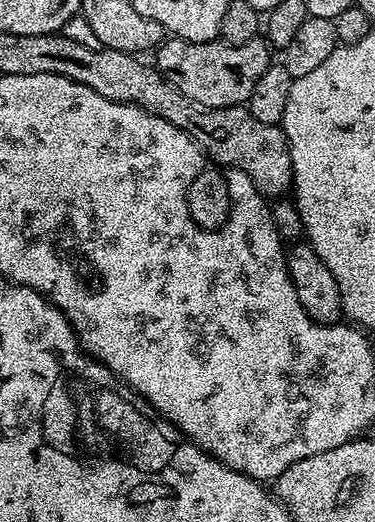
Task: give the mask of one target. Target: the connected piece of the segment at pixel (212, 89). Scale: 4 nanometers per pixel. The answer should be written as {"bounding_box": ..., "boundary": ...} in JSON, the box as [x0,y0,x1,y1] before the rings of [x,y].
{"bounding_box":[153,36,272,109],"boundary":[[[170,36],[157,47],[153,63],[181,94],[201,106],[219,109],[248,102],[260,76],[272,64],[269,53],[270,46],[261,37],[239,45],[228,45],[220,40],[194,43]]]}

